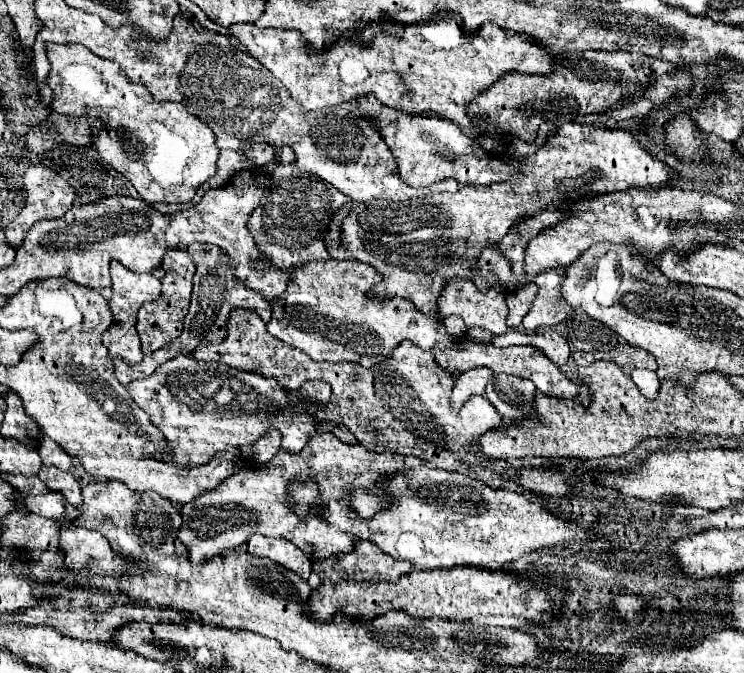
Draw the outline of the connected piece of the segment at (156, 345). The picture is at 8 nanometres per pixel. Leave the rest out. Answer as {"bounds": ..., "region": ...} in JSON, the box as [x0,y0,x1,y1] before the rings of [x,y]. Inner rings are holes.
{"bounds":[137,249,195,355],"region":[[[181,249],[167,251],[162,267],[165,270],[165,275],[161,279],[161,299],[143,305],[137,313],[137,331],[139,331],[145,355],[151,355],[153,351],[161,349],[163,345],[167,345],[169,341],[173,341],[181,335],[183,319],[185,319],[185,313],[189,309],[189,301],[191,301],[195,263],[189,253]]]}

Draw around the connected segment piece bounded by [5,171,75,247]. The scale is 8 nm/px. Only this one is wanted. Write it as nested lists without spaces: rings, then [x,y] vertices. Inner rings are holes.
[[[33,171],[31,187],[27,189],[27,205],[5,227],[9,245],[17,247],[23,241],[23,233],[41,219],[61,217],[75,203],[75,189],[69,181],[53,171]]]

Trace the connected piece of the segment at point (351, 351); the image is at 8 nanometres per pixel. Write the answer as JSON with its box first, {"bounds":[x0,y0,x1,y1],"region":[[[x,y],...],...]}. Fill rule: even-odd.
{"bounds":[267,261,577,397],"region":[[[307,261],[297,265],[293,281],[289,281],[281,301],[271,305],[273,317],[267,331],[283,343],[301,349],[313,361],[353,361],[363,367],[373,367],[383,357],[389,357],[401,339],[413,341],[423,351],[429,351],[443,369],[453,373],[473,367],[491,367],[493,373],[511,373],[531,379],[535,387],[551,397],[577,397],[577,385],[571,383],[553,361],[537,347],[493,347],[469,343],[465,337],[451,337],[441,319],[425,317],[409,299],[369,299],[365,293],[381,279],[381,275],[361,261]]]}

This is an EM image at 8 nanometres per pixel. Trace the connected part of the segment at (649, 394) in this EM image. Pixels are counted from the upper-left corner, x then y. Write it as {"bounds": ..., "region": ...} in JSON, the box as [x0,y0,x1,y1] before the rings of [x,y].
{"bounds":[631,371,659,399],"region":[[[633,371],[631,379],[637,383],[639,391],[647,397],[647,399],[655,399],[659,393],[659,377],[655,375],[655,371]]]}

